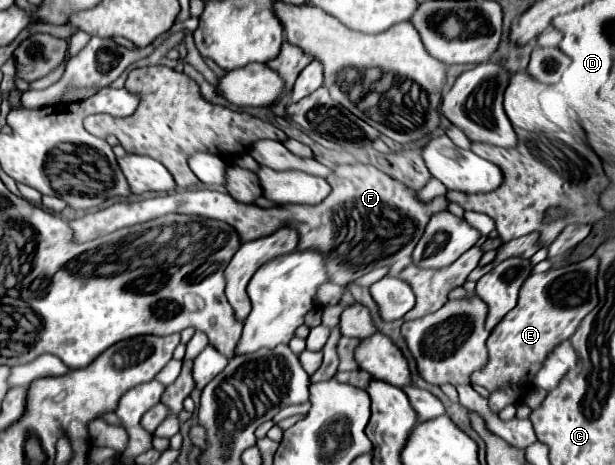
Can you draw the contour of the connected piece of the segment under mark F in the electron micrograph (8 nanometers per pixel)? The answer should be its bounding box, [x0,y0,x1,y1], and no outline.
[70,165,482,319]

